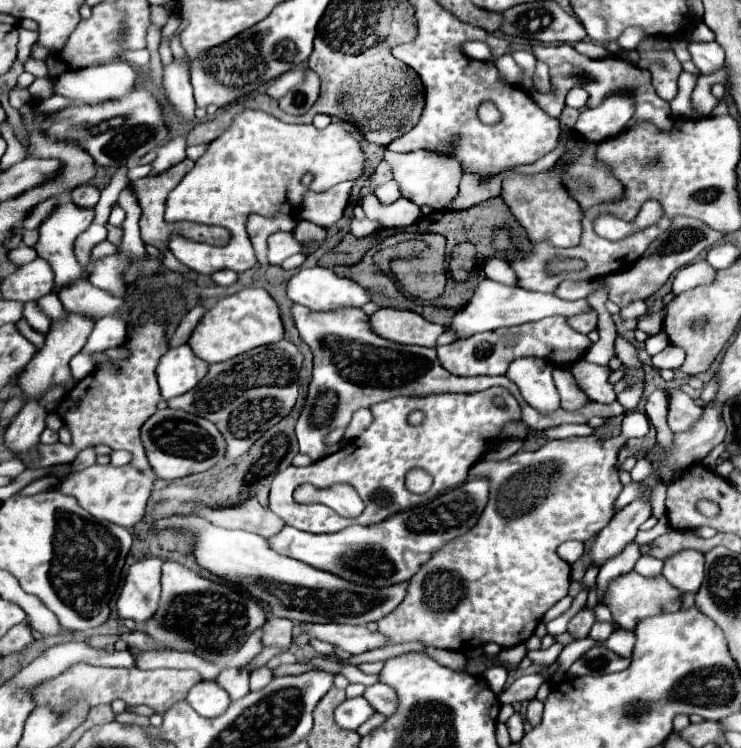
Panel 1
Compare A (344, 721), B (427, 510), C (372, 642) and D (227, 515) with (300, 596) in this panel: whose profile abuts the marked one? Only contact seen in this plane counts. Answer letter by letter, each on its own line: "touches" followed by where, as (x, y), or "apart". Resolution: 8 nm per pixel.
A: apart
B: touches (331, 571)
C: touches (334, 622)
D: touches (232, 528)

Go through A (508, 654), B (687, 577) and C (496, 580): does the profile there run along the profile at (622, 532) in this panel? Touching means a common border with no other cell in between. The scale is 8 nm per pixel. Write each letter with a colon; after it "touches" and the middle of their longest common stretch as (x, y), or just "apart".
A: apart
B: apart
C: touches (606, 525)

